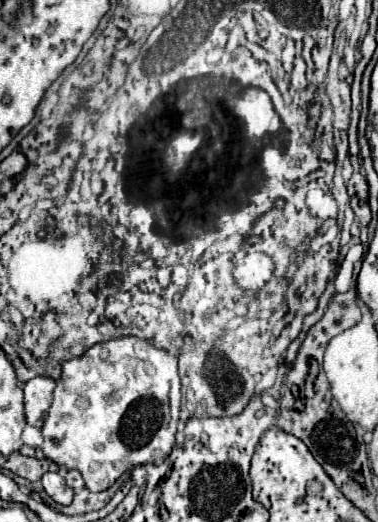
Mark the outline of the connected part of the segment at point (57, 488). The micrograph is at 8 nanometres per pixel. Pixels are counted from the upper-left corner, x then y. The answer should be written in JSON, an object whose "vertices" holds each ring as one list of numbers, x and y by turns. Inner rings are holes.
{"vertices":[[45,473,41,477,41,485,45,493,59,505,71,505,73,501,73,491,65,485,63,473]]}

